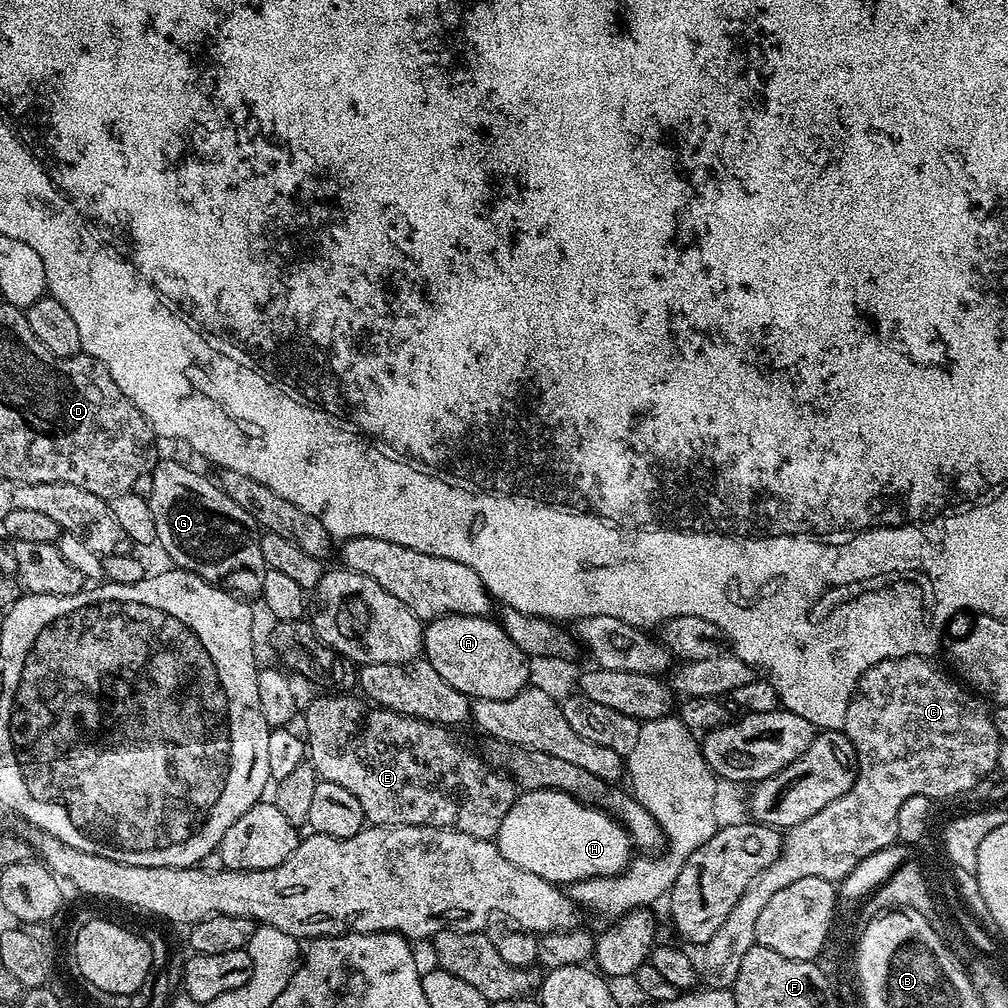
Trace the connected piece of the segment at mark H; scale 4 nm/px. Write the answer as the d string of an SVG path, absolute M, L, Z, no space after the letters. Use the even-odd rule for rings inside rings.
M560 788L546 790L524 790L517 795L514 806L502 820L494 843L502 858L546 878L546 882L557 886L571 886L580 880L589 880L595 876L616 876L628 867L634 856L634 845L624 825L615 816L608 815L594 804L585 804L577 796L572 796Z

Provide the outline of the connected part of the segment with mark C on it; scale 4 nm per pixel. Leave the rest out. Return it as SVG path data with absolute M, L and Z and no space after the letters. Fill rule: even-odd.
M903 656L897 660L878 662L862 674L848 704L842 729L856 751L854 786L850 786L842 798L834 798L830 806L822 806L818 814L810 814L806 822L798 822L798 826L783 833L784 845L780 848L780 857L770 862L770 866L762 870L754 882L750 882L746 894L742 894L734 910L730 910L726 922L722 922L722 926L714 930L714 938L702 946L701 952L704 953L698 956L698 972L707 987L731 989L742 967L742 957L750 946L756 944L756 927L762 909L770 898L774 898L774 894L778 894L778 890L790 886L790 882L798 882L798 878L826 878L841 882L864 858L897 843L898 810L906 798L914 798L914 794L929 796L933 802L940 802L947 796L960 798L966 790L996 772L1001 738L992 721L990 708L959 679L951 675L948 677L938 665L932 663L936 662L927 656Z

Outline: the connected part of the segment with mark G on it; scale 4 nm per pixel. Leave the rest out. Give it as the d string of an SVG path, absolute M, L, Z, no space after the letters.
M161 459L153 467L152 485L147 496L150 510L154 513L154 526L158 526L156 535L159 547L164 547L171 563L178 568L185 568L202 577L206 582L216 584L228 592L234 592L241 598L259 597L264 591L264 559L260 549L262 529L238 502L226 498L215 479L207 480L200 472L179 464L176 460Z

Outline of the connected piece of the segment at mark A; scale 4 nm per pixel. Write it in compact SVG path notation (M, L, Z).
M443 616L427 621L422 656L454 690L462 690L472 700L514 698L514 694L529 687L529 657L488 616Z

